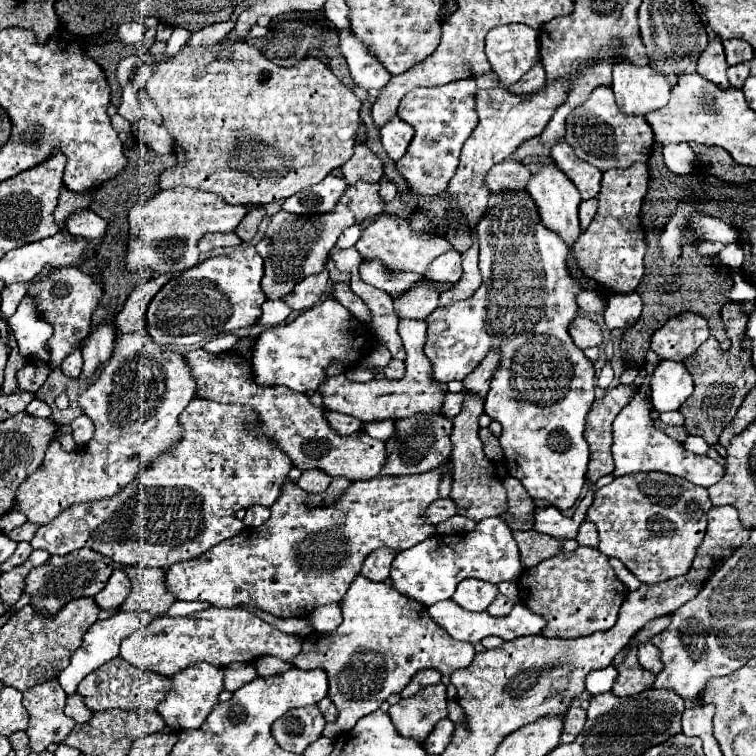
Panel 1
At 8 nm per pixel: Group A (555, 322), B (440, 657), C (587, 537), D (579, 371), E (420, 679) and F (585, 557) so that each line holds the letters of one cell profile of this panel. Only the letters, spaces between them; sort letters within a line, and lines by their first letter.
A D
B
C
E
F

